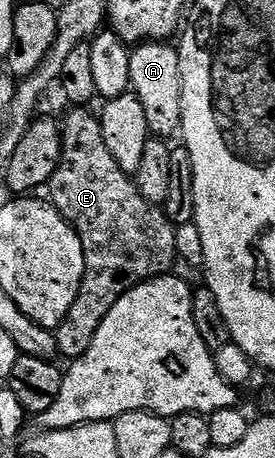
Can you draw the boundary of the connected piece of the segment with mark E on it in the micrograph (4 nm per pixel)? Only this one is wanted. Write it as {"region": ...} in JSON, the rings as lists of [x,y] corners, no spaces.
{"region":[[[69,111],[65,117],[65,125],[61,129],[61,161],[47,186],[48,200],[65,216],[65,220],[72,225],[81,237],[85,252],[85,274],[83,283],[79,287],[79,295],[67,311],[63,323],[56,327],[57,351],[63,358],[69,357],[70,362],[78,361],[91,347],[91,339],[95,331],[103,323],[103,319],[115,307],[115,303],[128,289],[133,289],[140,281],[148,281],[150,277],[164,277],[170,272],[179,258],[175,247],[177,230],[169,222],[169,218],[158,206],[147,203],[143,195],[139,195],[136,180],[115,163],[111,151],[107,151],[107,143],[103,143],[101,122],[89,111]]]}

